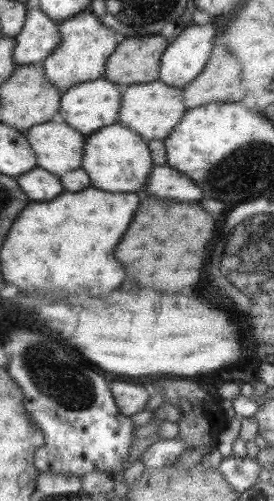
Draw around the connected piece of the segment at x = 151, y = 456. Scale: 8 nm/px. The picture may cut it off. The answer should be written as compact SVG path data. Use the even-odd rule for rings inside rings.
M176 437L155 441L141 451L141 465L147 470L169 468L175 464L177 457L185 448L187 445Z

